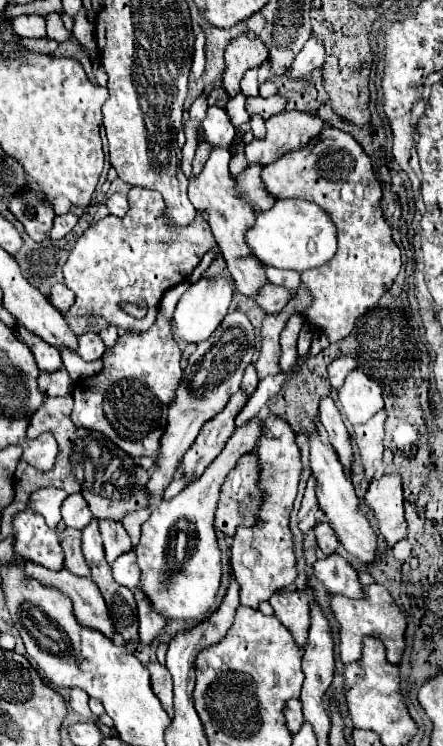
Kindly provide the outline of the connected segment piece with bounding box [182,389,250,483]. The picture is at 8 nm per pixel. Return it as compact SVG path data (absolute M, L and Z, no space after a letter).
M240 389L238 393L234 393L230 397L224 411L220 411L220 415L216 415L212 421L208 421L208 425L204 425L204 429L196 437L192 449L188 449L188 453L184 455L182 471L190 479L188 483L192 483L196 477L200 477L200 473L204 473L204 469L214 461L214 457L220 453L220 449L224 449L224 441L236 429L234 419L242 411L242 407L248 403L248 399L250 399L250 395Z

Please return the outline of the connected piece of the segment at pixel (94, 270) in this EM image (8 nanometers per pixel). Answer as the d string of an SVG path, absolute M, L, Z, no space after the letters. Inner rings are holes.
M132 187L128 199L130 211L124 217L104 217L88 227L76 241L64 265L64 285L74 291L76 301L64 315L98 315L124 331L142 333L154 325L162 295L170 287L188 279L204 253L216 247L216 241L202 213L198 213L196 221L182 231L168 227L164 219L164 201L156 191ZM140 301L148 305L148 315L144 319L134 319L120 309L120 303Z

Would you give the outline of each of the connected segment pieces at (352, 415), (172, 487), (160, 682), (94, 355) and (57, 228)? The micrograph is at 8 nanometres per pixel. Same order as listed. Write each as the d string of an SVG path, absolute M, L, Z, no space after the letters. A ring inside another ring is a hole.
M360 369L346 377L342 389L338 389L338 397L344 415L352 425L362 425L380 409L384 409L380 385L368 379L368 375Z
M174 478L174 481L166 488L163 500L170 500L180 493L186 486L187 480L185 478Z
M150 663L148 665L150 671L150 683L152 683L152 691L156 693L156 697L162 701L166 713L170 717L174 717L174 693L172 693L172 677L168 673L166 667L162 667L160 663Z
M84 333L78 337L78 347L76 347L76 353L84 359L84 361L96 361L104 355L106 347L104 343L100 341L98 333Z
M66 213L66 215L58 215L54 219L54 227L50 231L52 239L62 239L66 233L70 233L74 229L74 225L78 223L78 217L74 213Z

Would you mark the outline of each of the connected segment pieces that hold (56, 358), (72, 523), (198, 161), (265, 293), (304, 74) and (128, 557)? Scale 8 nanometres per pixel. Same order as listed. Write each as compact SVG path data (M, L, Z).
M18 323L16 327L16 335L20 337L20 341L24 341L30 351L34 353L34 359L36 359L36 365L40 371L46 371L46 373L54 373L54 371L60 371L64 365L62 365L62 359L60 359L60 353L56 347L48 345L46 341L42 341L40 337L28 333L24 329L24 325Z
M68 495L62 503L62 519L66 527L84 529L84 525L88 525L94 519L94 515L80 495Z
M201 142L198 145L192 162L193 175L196 176L200 173L200 169L204 167L204 163L206 163L209 158L211 149L211 145L208 145L208 143Z
M264 285L258 295L254 297L254 301L266 311L266 313L278 313L286 303L288 303L288 291L278 287L278 285Z
M310 37L298 57L294 59L292 67L288 69L288 75L292 81L306 81L314 69L318 69L324 63L324 47L320 41Z
M132 551L120 555L112 563L112 577L118 585L124 585L128 589L136 589L136 585L140 581L140 569L136 565L136 557Z

